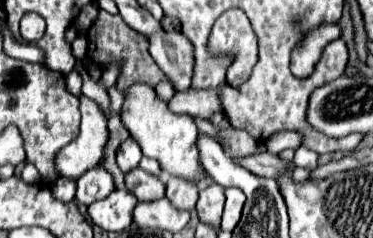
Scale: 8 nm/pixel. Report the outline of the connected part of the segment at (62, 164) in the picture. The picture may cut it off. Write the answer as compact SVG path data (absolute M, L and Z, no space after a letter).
M80 97L82 125L76 141L68 143L56 157L56 169L62 177L80 177L88 169L98 167L104 159L104 147L108 143L106 113L88 97Z

